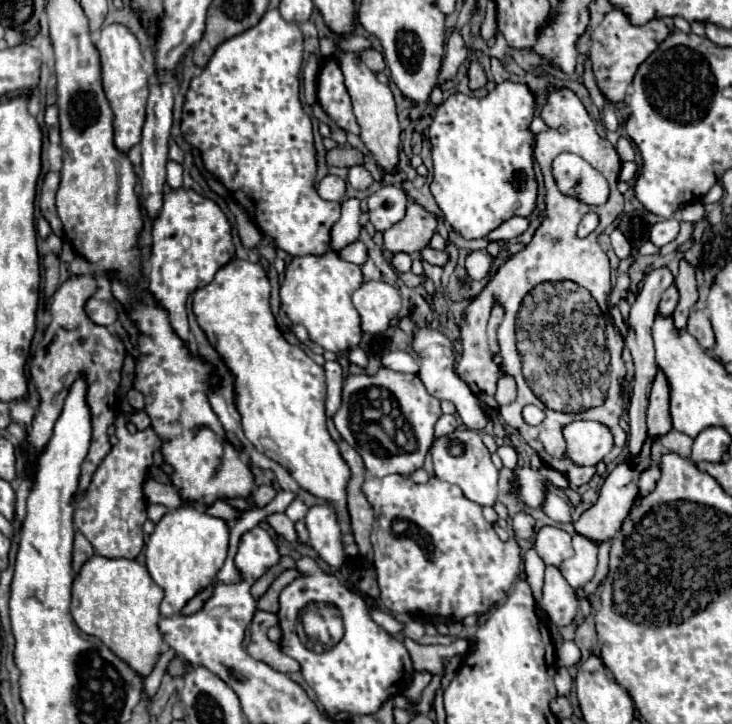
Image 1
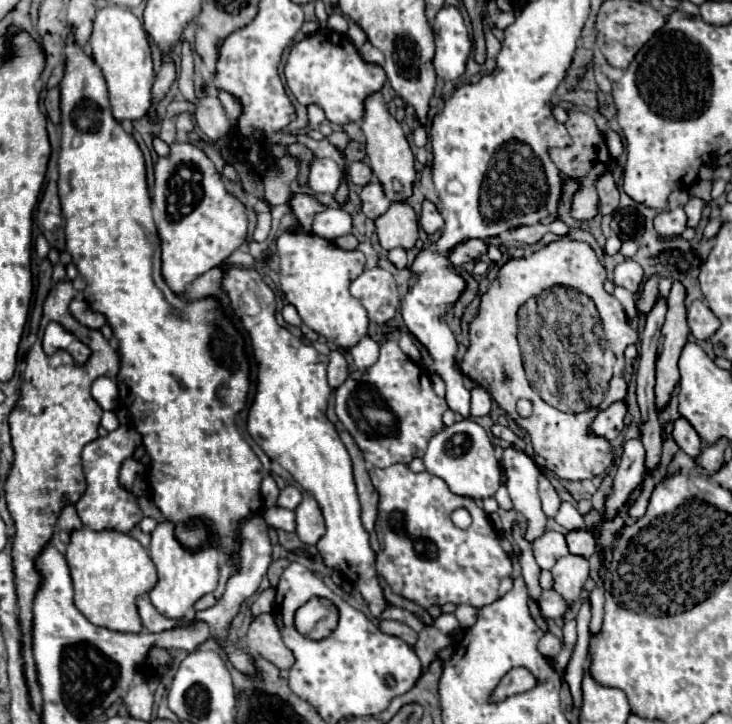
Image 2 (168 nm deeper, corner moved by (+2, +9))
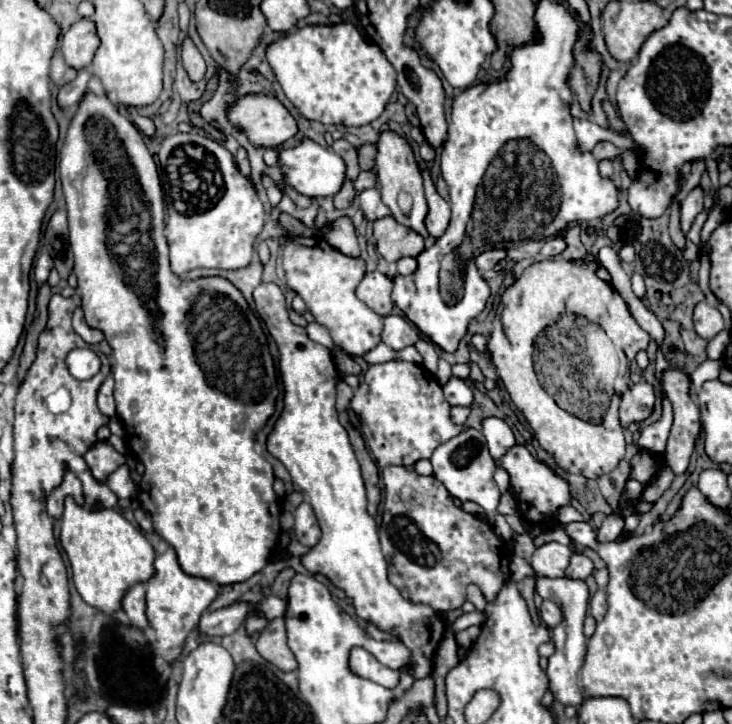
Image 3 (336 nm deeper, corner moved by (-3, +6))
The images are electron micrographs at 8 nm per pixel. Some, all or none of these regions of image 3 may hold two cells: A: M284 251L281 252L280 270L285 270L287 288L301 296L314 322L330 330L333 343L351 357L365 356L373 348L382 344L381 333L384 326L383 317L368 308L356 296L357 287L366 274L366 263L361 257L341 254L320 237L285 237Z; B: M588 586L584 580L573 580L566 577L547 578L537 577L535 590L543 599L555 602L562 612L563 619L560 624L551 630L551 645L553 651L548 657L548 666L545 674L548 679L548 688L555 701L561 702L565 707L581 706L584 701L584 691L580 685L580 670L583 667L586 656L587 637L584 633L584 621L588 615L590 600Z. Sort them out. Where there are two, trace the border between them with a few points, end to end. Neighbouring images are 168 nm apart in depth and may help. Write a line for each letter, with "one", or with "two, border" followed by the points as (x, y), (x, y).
A: one
B: one

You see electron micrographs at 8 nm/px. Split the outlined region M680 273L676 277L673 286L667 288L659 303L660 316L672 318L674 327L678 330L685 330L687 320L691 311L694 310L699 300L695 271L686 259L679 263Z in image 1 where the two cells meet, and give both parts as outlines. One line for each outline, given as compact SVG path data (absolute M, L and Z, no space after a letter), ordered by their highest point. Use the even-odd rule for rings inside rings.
M682 259L679 264L680 273L673 283L678 289L679 299L671 318L674 321L673 326L675 328L685 330L689 314L694 310L695 304L699 300L699 293L695 271L690 266L690 263L686 259Z
M676 285L670 286L667 288L664 293L662 293L662 297L659 303L659 313L660 316L664 318L672 317L672 313L674 313L674 309L678 304L678 289L676 289Z

